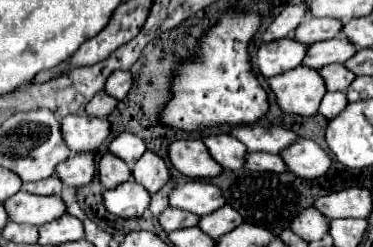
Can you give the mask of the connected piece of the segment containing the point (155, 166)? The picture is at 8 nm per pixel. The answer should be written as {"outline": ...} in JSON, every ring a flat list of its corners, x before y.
{"outline":[[146,151,132,167,132,177,136,183,140,183,146,191,154,193,158,191,168,179,170,179,170,171,164,163,162,157,158,157,152,151]]}

